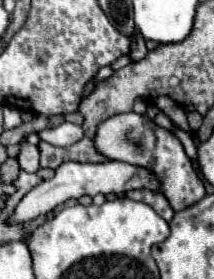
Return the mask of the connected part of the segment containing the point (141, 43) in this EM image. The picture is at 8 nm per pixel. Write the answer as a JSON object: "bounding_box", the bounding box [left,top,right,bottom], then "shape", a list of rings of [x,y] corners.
{"bounding_box":[130,28,148,61],"shape":[[[135,28],[133,35],[135,36],[137,41],[137,48],[130,52],[130,58],[132,59],[132,61],[141,60],[148,53],[148,49],[145,44],[145,39],[141,36],[141,34],[136,32],[138,32],[138,30]]]}

